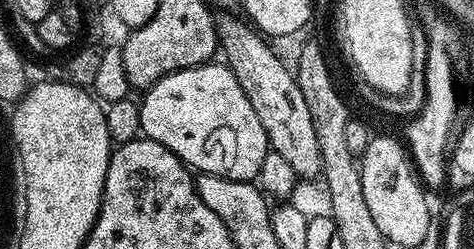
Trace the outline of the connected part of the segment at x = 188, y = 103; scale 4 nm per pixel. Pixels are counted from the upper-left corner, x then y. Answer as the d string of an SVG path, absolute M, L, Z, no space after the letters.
M215 64L178 69L150 85L139 101L141 133L146 140L169 147L192 170L254 182L269 150L265 127L245 99L237 75L227 64Z

